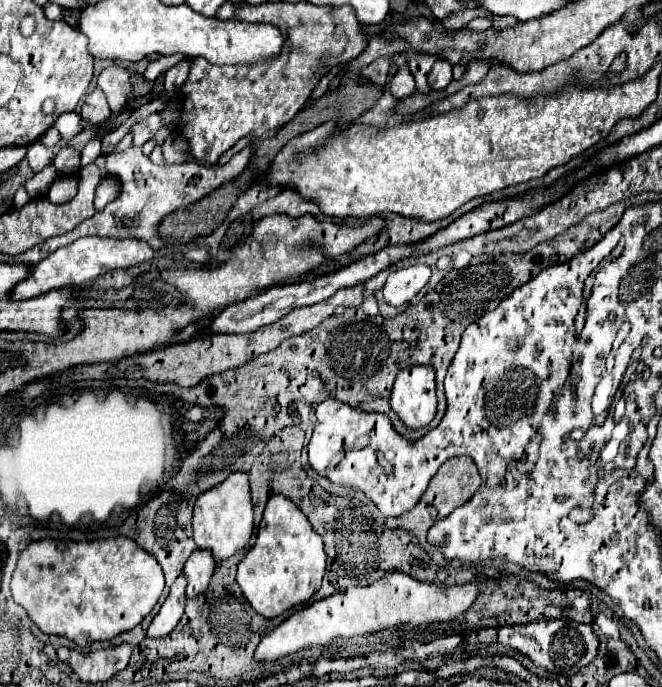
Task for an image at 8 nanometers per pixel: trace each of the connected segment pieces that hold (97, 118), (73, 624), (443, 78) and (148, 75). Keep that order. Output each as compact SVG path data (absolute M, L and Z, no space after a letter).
M96 88L92 94L86 96L84 100L84 106L82 106L82 118L88 120L90 124L100 124L104 122L108 116L110 116L110 106L106 102L106 94Z
M124 536L98 538L92 542L74 542L66 550L60 550L54 540L38 540L30 542L30 546L22 550L18 566L12 574L10 590L14 600L26 608L28 616L42 632L64 636L78 646L88 646L96 640L112 640L120 632L138 626L144 616L156 606L164 590L164 572L152 554L148 554L134 540Z
M436 60L430 74L428 74L428 84L432 90L442 90L450 84L452 80L452 66L446 60Z
M162 56L158 60L152 60L144 72L146 80L156 80L160 74L164 74L168 68L172 68L174 64L178 64L182 60L182 56Z

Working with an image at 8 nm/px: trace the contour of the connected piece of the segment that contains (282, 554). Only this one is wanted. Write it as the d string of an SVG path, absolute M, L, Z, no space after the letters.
M274 494L262 514L254 546L238 562L238 584L244 598L260 616L276 618L292 606L308 602L308 598L320 588L324 570L326 552L322 536L290 498Z

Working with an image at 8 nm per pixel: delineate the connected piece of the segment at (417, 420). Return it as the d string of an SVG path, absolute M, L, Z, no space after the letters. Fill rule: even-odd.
M408 366L398 372L390 404L400 420L418 430L436 416L436 378L432 366Z

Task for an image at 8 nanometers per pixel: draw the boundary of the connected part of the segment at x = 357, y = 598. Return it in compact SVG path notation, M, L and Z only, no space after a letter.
M388 570L380 580L368 586L350 586L346 590L334 592L322 600L312 602L310 606L296 610L288 620L276 626L268 636L262 638L256 660L278 660L286 654L298 652L314 644L330 644L334 638L350 640L366 634L374 634L382 628L402 626L412 622L414 626L426 626L436 620L452 620L460 612L466 612L478 596L476 584L460 586L436 586L428 582L418 582L402 570Z

